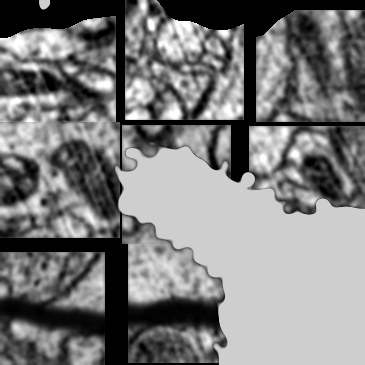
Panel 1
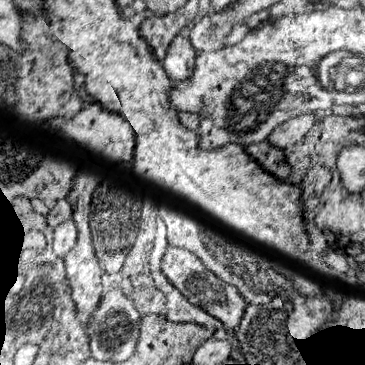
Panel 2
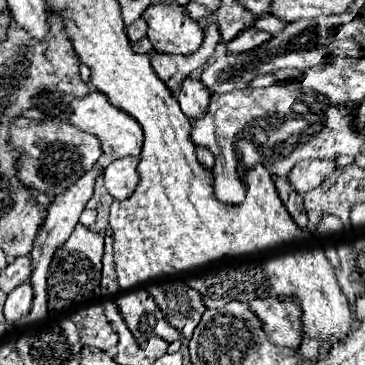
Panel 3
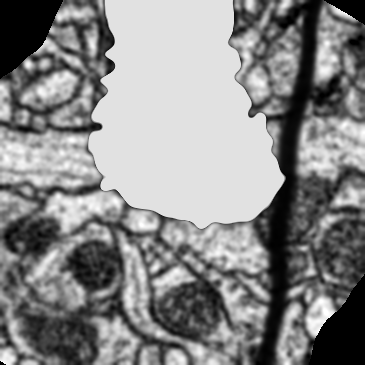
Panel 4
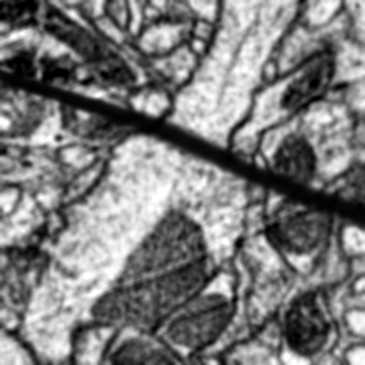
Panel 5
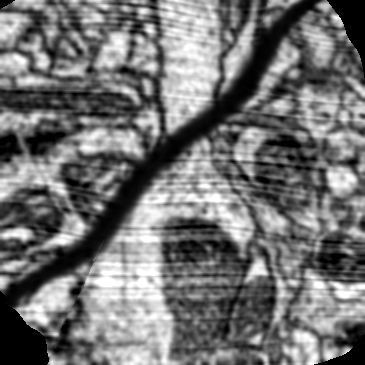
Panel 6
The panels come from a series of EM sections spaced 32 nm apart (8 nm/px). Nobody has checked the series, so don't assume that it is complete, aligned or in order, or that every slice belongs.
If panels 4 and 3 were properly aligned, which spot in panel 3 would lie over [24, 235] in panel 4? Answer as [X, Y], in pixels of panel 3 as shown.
[45, 97]

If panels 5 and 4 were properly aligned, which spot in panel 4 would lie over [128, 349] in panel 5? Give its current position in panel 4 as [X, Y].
[343, 230]

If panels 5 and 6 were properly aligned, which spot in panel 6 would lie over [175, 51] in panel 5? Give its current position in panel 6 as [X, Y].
[135, 48]

